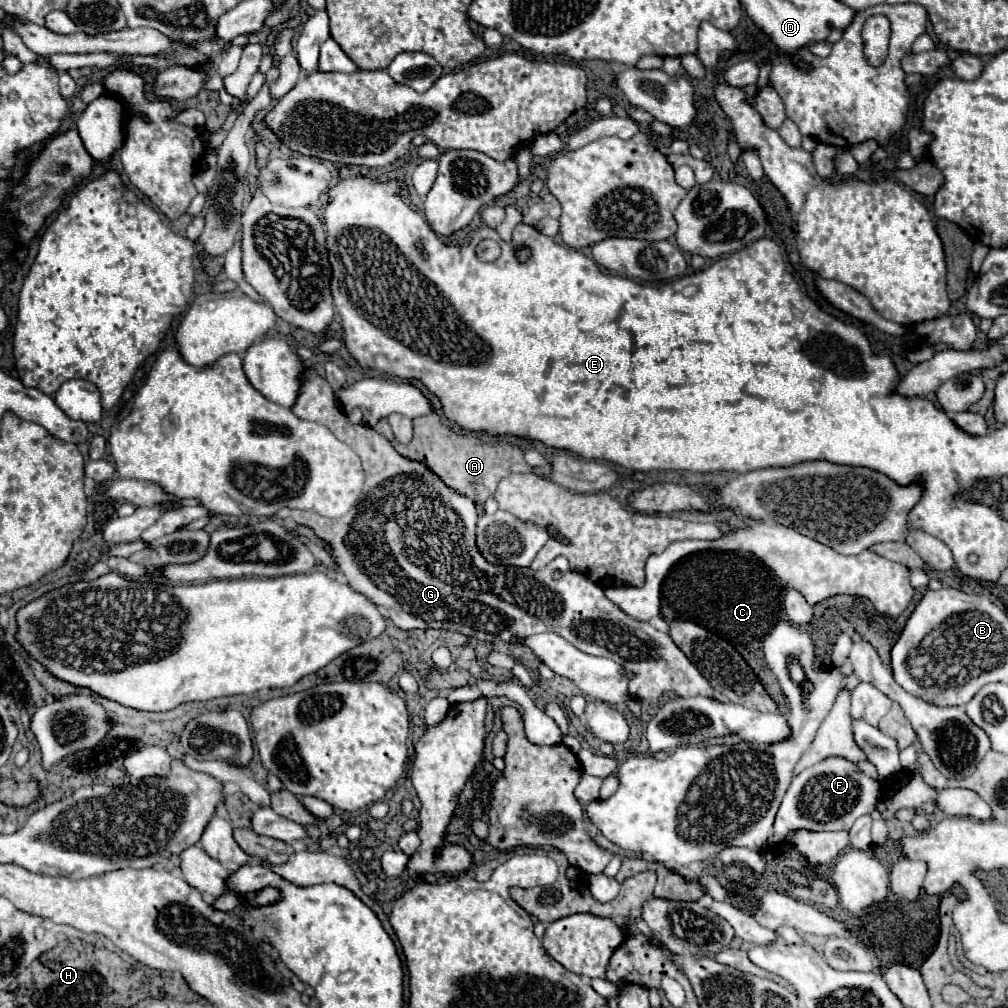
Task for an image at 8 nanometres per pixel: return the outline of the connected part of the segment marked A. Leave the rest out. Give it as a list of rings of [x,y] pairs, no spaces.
[[[433,413],[423,415],[423,417],[415,417],[413,423],[415,423],[415,435],[413,435],[413,441],[409,445],[399,445],[393,439],[391,429],[387,425],[387,419],[381,419],[375,425],[375,429],[377,429],[377,433],[391,439],[391,445],[395,447],[397,453],[401,453],[403,457],[407,457],[411,461],[425,463],[449,489],[453,489],[461,495],[467,495],[469,499],[473,499],[479,505],[483,505],[487,499],[495,497],[497,483],[503,477],[507,477],[509,473],[531,473],[533,471],[525,463],[523,451],[519,447],[513,447],[509,443],[487,445],[477,435],[457,435],[449,427],[445,427],[439,421],[439,417]]]

